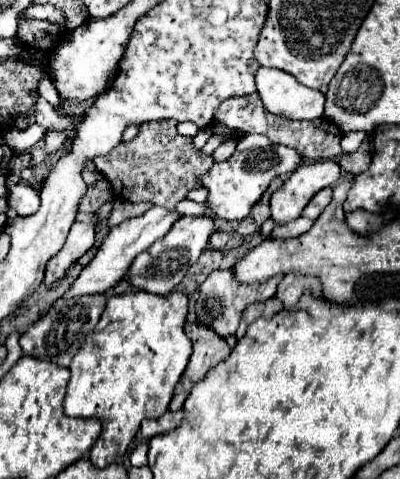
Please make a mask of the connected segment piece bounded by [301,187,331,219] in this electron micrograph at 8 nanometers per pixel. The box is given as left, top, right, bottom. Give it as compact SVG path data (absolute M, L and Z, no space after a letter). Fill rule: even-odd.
M331 187L321 189L321 191L319 191L319 193L317 193L309 203L307 203L307 207L303 209L301 217L317 219L317 217L319 217L319 213L329 205L329 201L331 201Z

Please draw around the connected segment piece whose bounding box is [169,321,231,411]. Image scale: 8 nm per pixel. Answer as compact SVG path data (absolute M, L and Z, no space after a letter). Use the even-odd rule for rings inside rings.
M187 321L185 333L193 343L193 353L191 353L191 359L189 359L185 373L181 375L181 381L175 387L175 395L169 403L169 411L181 409L191 387L197 381L201 381L213 365L217 365L219 361L223 361L231 353L231 347L227 345L227 341L199 321L197 323Z

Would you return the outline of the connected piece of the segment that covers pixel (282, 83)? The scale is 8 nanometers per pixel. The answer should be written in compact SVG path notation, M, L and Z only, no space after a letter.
M259 67L255 73L255 85L265 109L273 115L285 119L323 117L325 95L317 89L301 85L291 73Z

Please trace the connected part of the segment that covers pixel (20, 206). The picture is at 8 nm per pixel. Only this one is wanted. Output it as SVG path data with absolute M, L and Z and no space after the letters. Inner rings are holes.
M13 183L9 185L9 205L11 209L17 211L19 217L27 217L37 213L41 199L39 199L39 193L27 183Z

